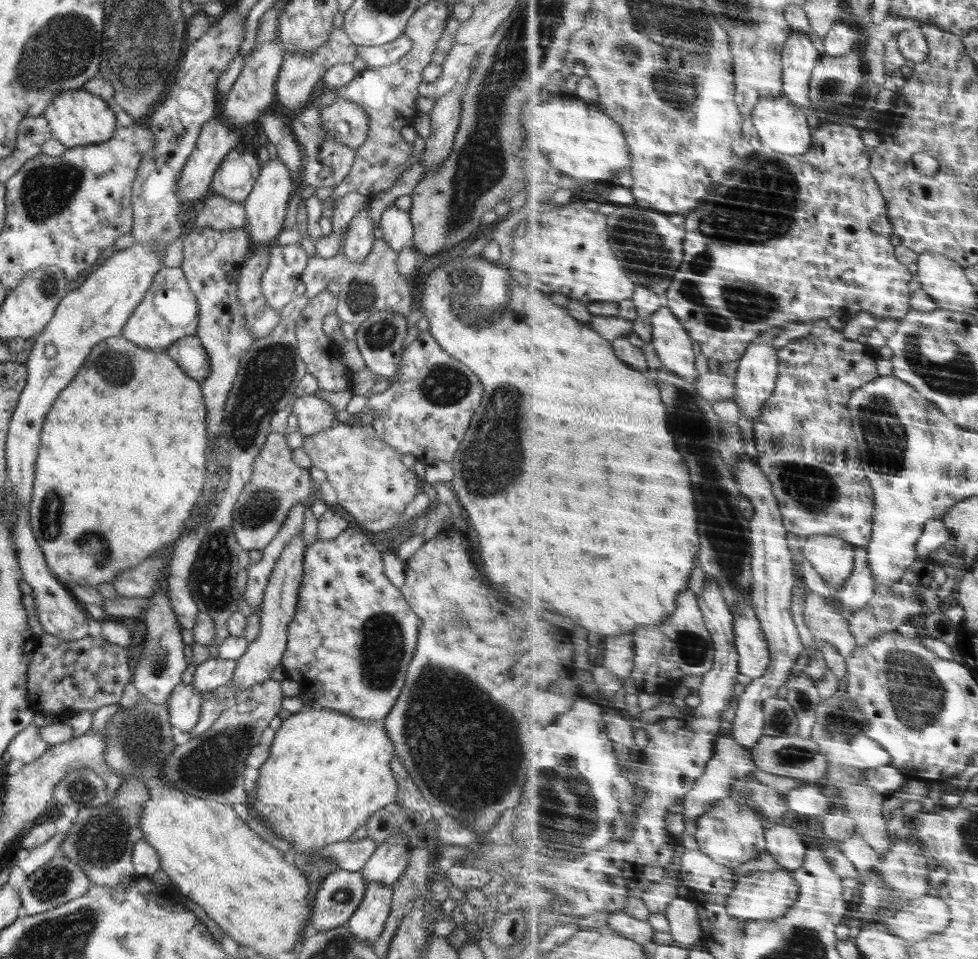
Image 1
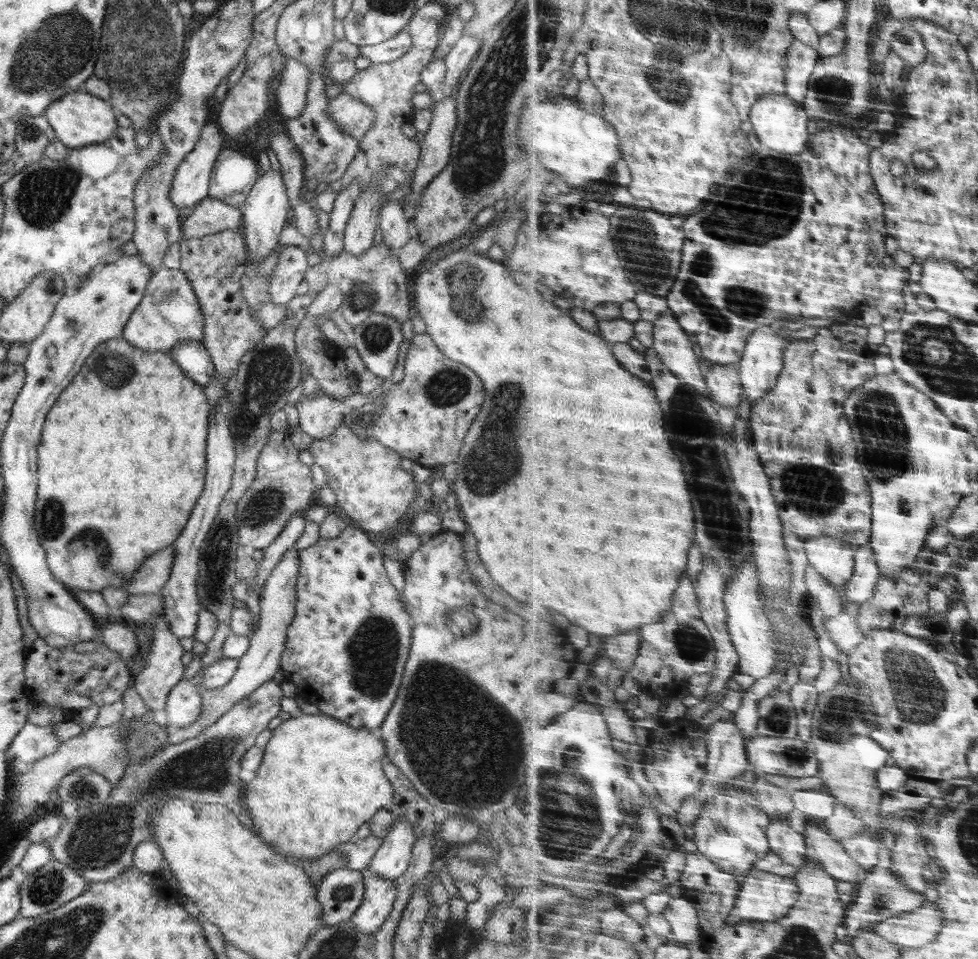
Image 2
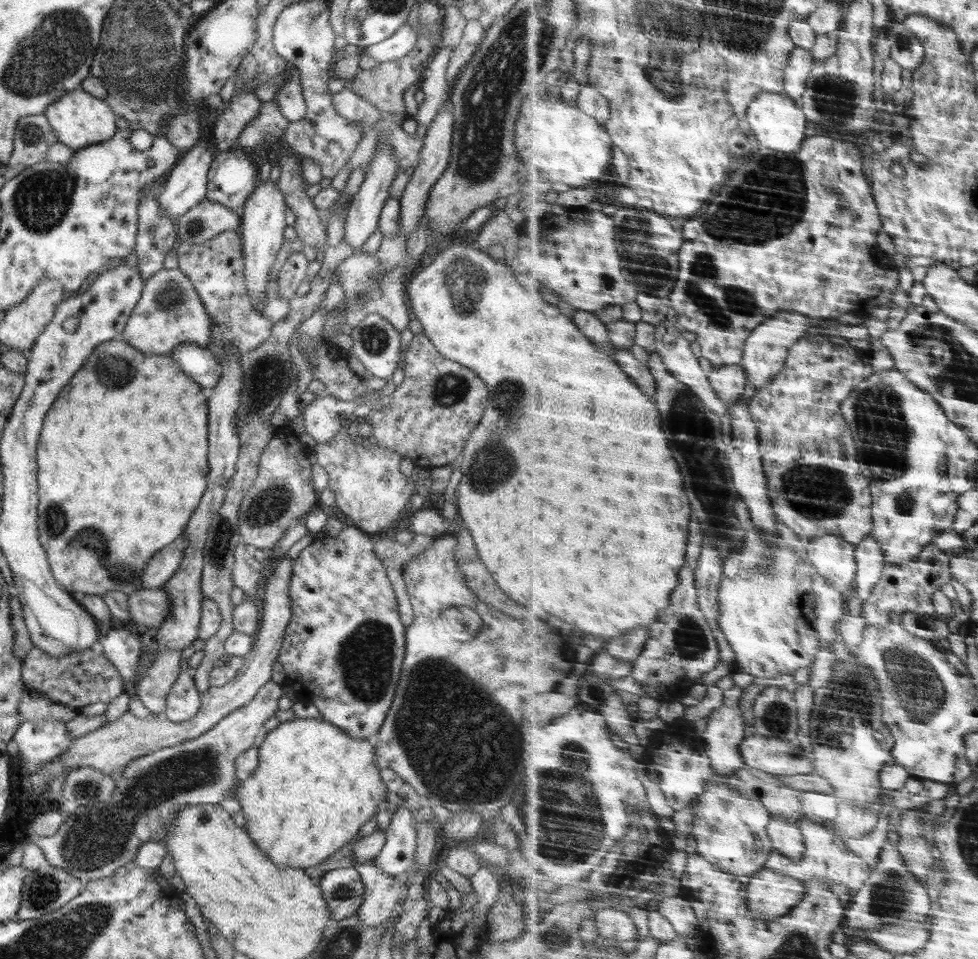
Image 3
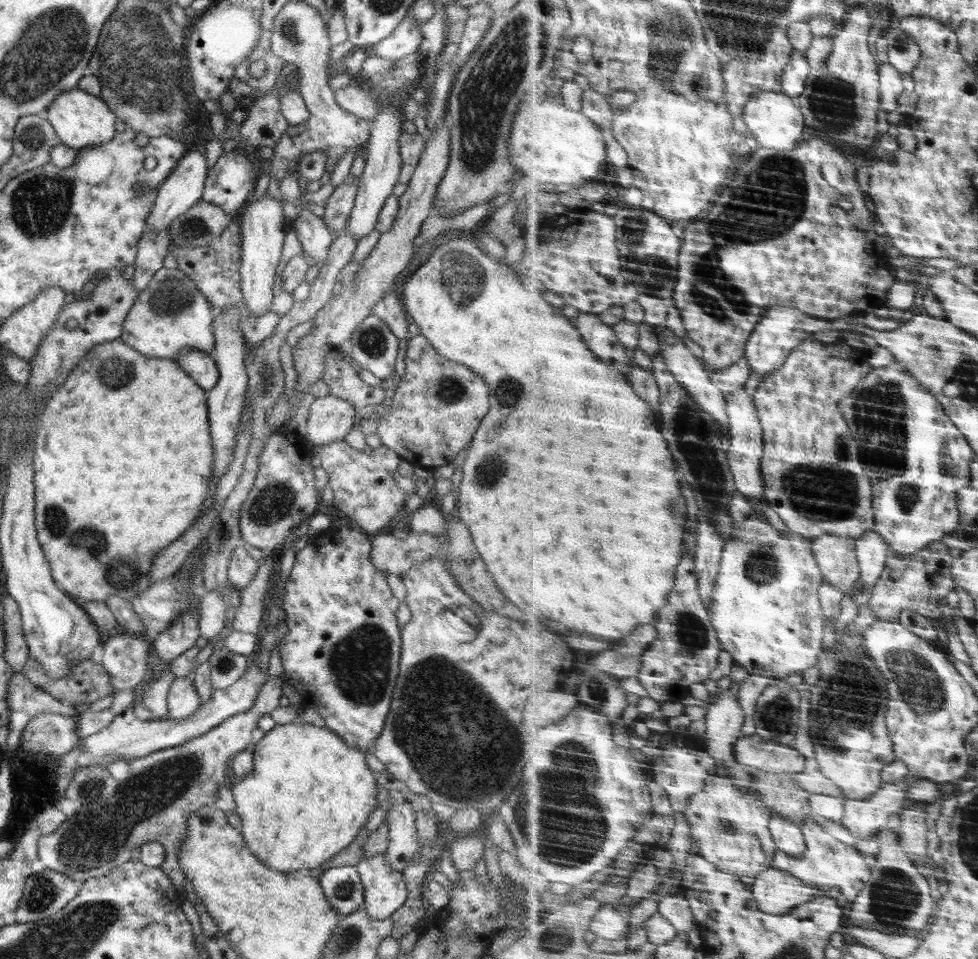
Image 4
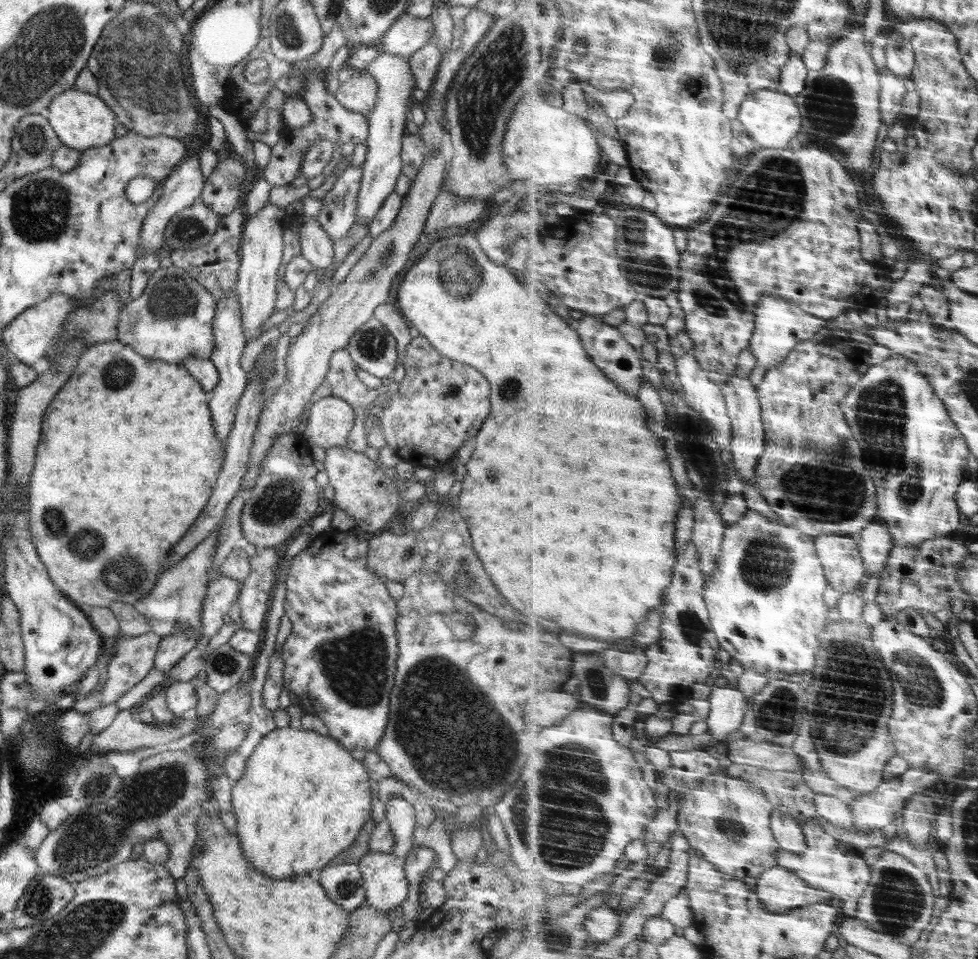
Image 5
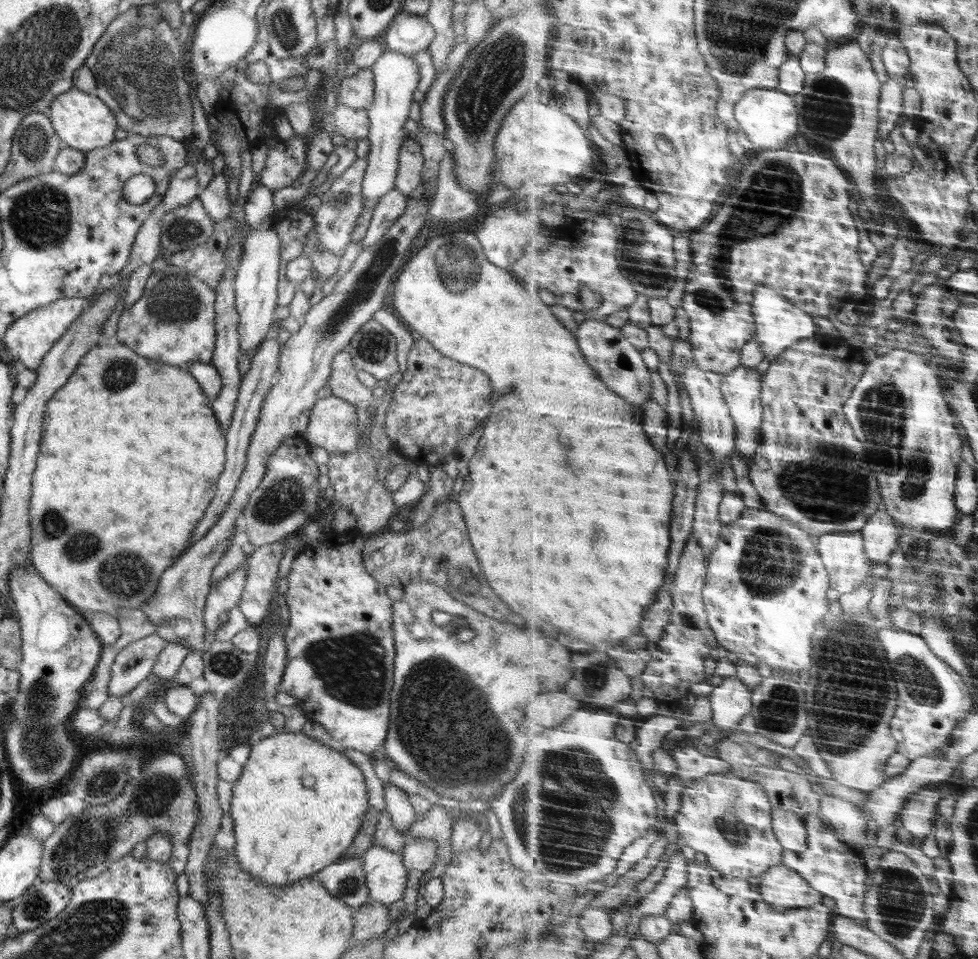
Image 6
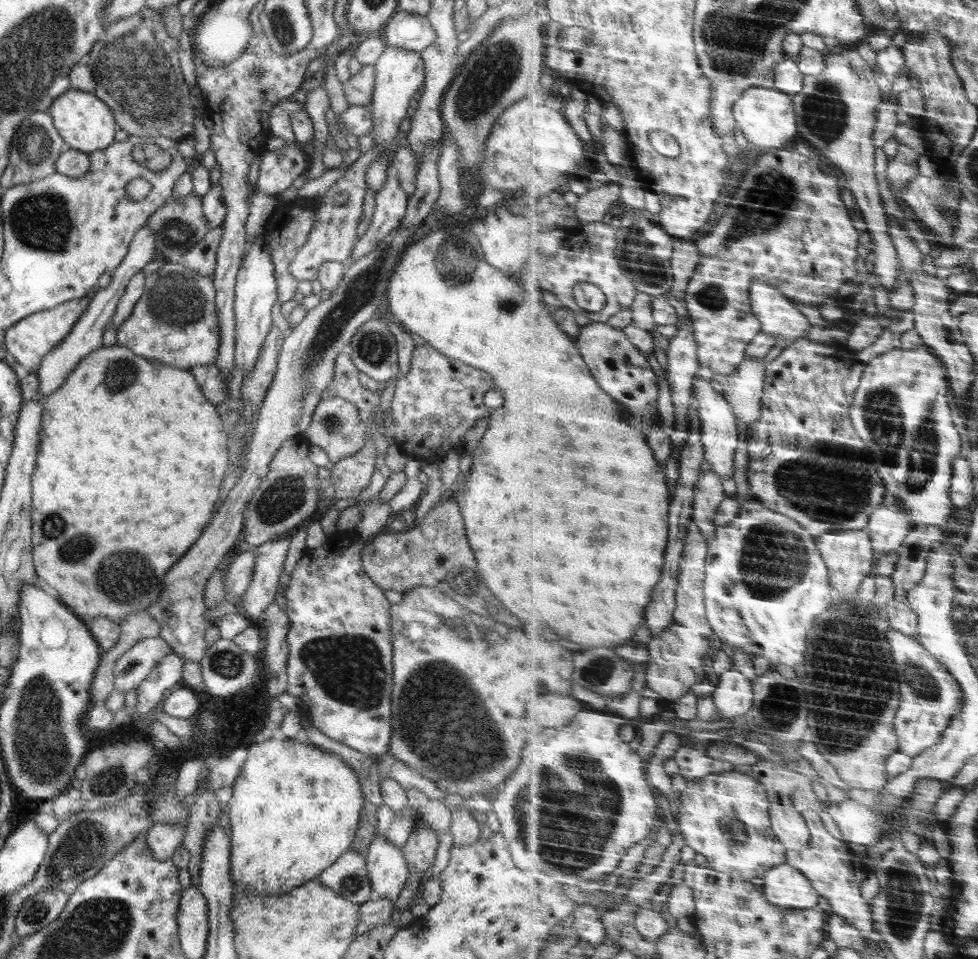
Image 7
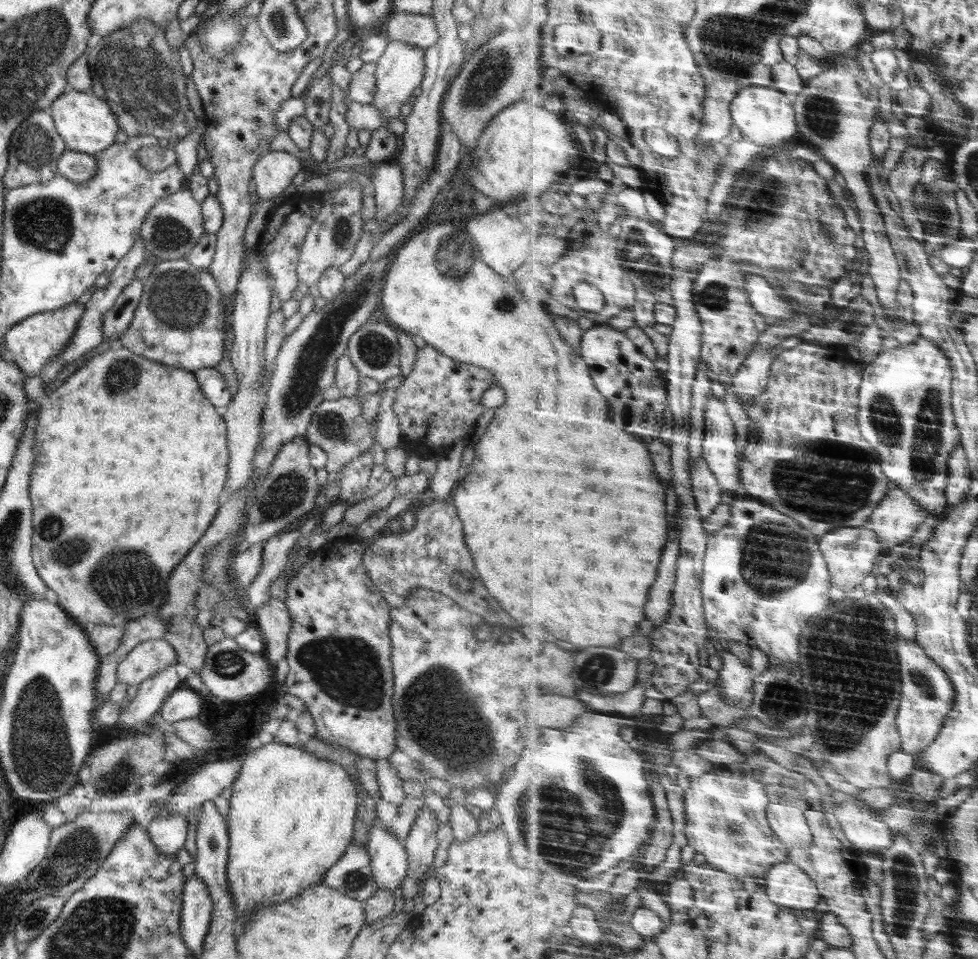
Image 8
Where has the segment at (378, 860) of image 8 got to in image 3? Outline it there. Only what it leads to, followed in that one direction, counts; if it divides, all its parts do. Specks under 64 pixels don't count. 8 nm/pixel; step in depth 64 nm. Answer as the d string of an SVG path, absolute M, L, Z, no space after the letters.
M373 861L364 862L355 870L365 888L364 902L356 915L367 927L386 923L396 912L400 912L406 889L395 876L382 872Z

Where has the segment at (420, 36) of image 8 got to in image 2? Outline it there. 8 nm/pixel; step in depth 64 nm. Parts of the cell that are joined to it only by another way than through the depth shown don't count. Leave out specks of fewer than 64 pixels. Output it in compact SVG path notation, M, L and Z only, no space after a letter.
M408 30L400 31L387 41L359 47L360 56L365 56L372 65L391 63L404 56L412 46L413 38Z

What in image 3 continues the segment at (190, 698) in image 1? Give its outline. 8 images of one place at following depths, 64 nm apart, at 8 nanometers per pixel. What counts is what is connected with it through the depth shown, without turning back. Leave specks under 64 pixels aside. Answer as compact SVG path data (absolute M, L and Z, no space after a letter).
M180 661L180 676L174 681L167 696L166 716L174 724L192 720L201 707L202 694L196 688L188 662Z

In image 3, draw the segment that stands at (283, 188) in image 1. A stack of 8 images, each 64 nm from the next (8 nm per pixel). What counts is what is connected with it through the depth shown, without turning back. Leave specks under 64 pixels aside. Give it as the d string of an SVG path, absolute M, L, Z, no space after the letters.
M270 178L267 182L260 183L254 192L244 201L244 204L240 207L240 233L242 240L242 249L244 252L244 280L245 287L247 290L247 295L249 296L251 304L259 304L263 298L265 298L265 290L267 290L267 285L271 284L269 276L276 260L276 255L282 247L284 242L284 228L286 228L286 217L285 212L287 208L286 201L278 189L278 183L272 183Z

